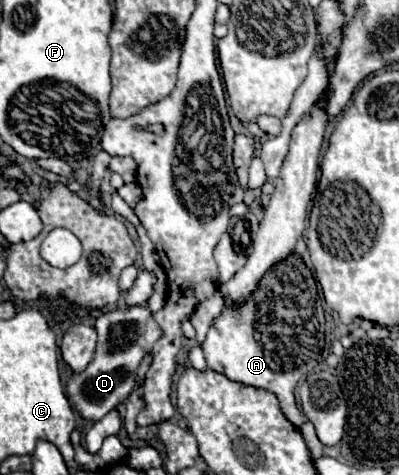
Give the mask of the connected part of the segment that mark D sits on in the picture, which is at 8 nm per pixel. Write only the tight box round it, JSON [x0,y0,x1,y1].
[68,306,162,420]

